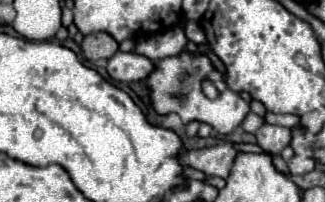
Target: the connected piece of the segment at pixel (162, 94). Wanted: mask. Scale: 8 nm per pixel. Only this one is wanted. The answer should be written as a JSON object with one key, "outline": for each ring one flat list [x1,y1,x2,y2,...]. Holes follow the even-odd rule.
{"outline":[[180,53,178,57,166,57,158,63,158,67,154,69,154,73,146,79,148,87,152,89,152,105,158,113,166,115,166,113,178,113,182,117,184,123,190,123,194,119,208,123,214,127,216,133,230,133,234,131,244,117,250,113,250,105,234,91,230,91,222,79,222,75,216,71,216,67,212,65,212,61,206,55,190,55,190,53],[204,79,212,79,220,91,220,95,216,99,208,99,202,93,202,81]]}

